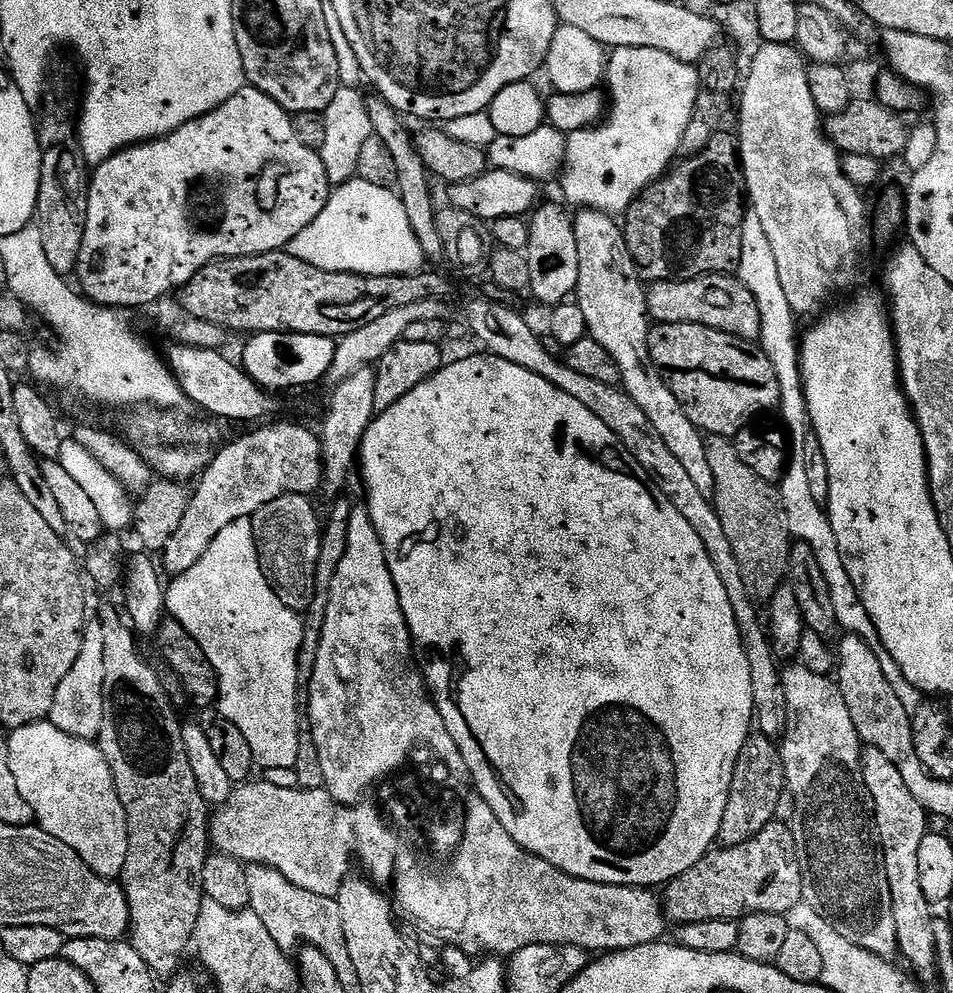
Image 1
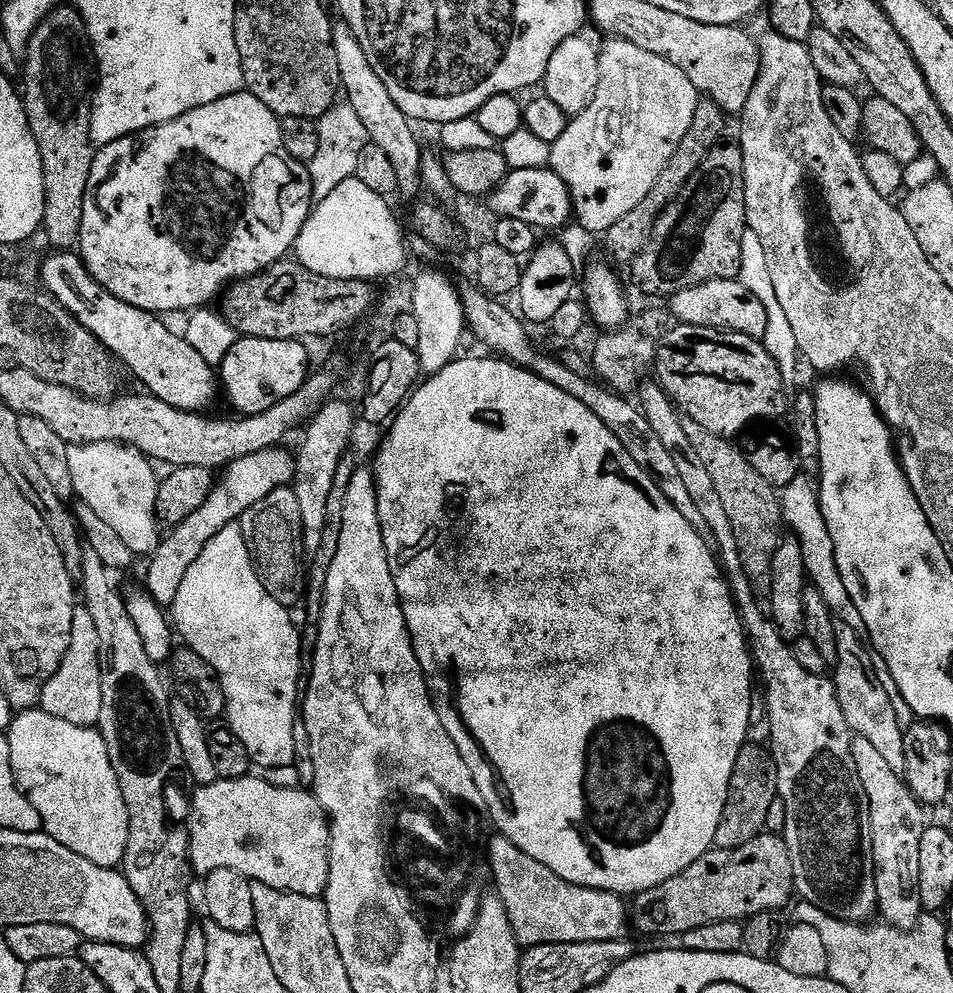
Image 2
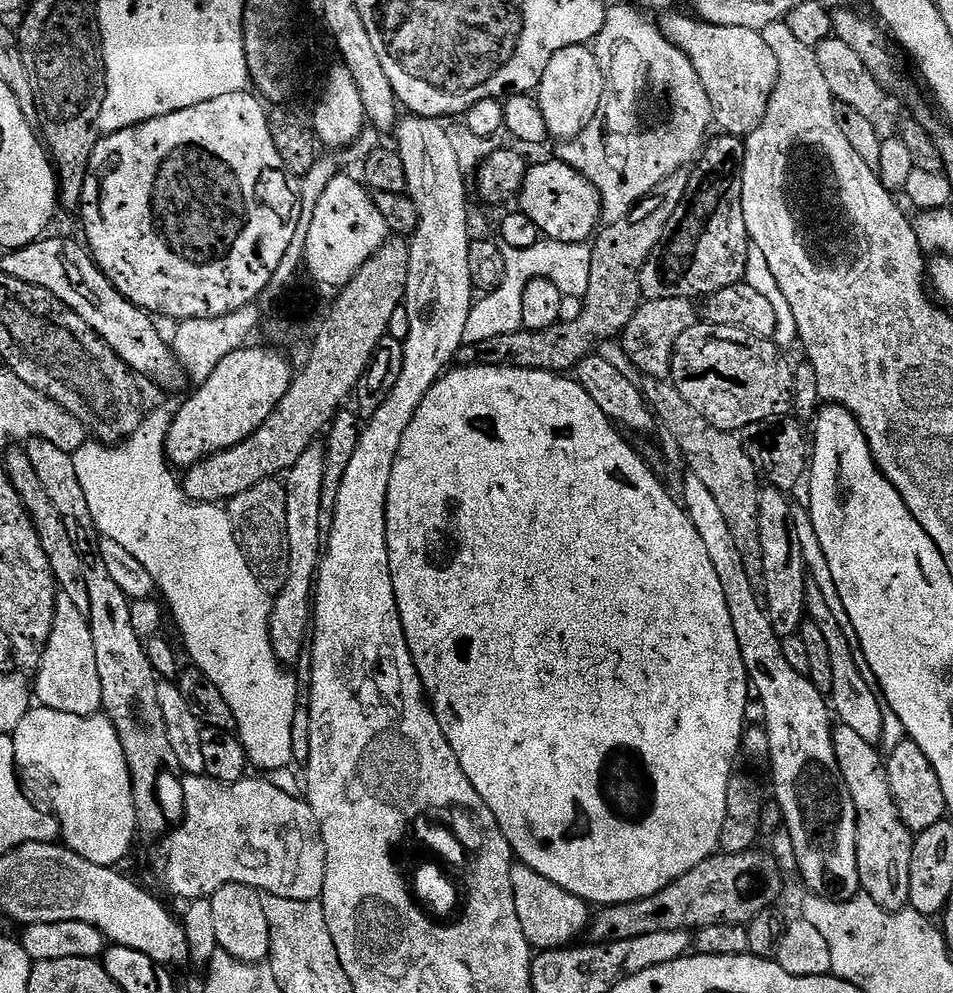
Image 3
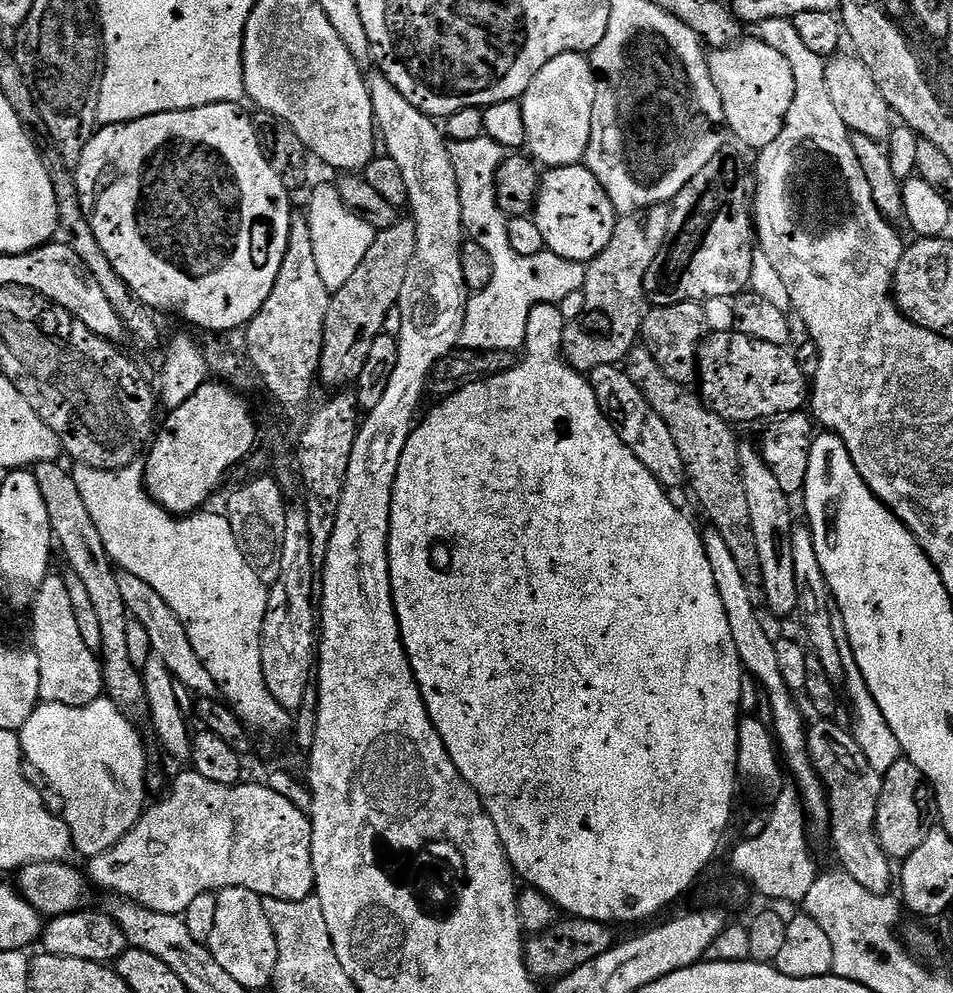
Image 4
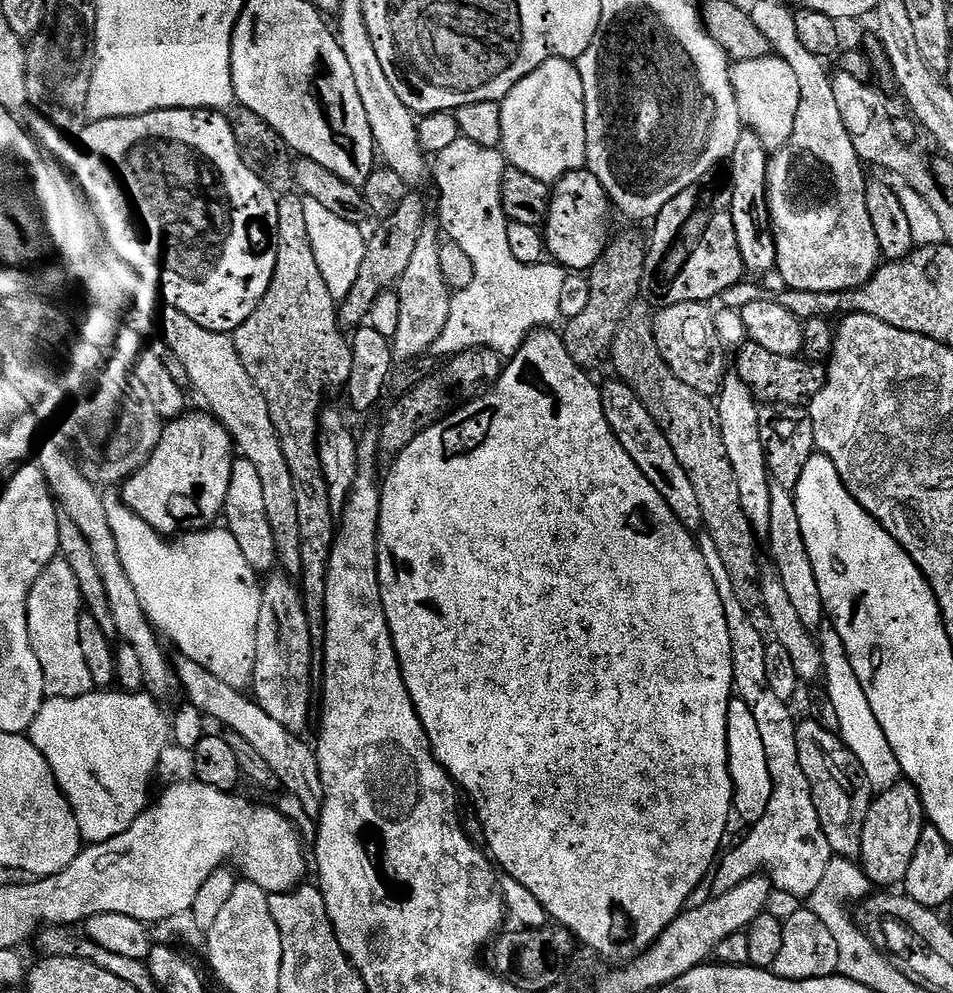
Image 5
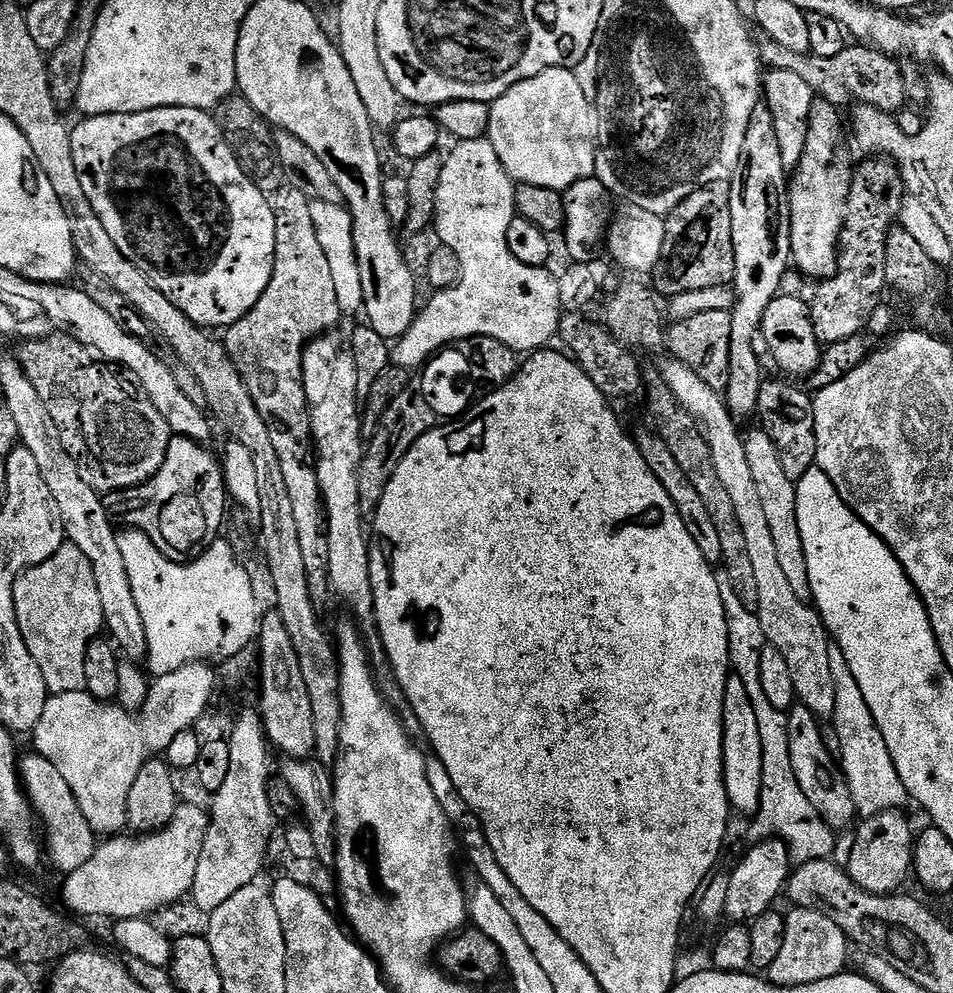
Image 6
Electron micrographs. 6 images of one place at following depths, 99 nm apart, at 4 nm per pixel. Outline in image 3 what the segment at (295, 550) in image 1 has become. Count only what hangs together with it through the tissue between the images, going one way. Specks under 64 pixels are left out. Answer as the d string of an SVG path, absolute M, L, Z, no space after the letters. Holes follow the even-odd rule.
M279 479L258 482L258 486L250 486L246 494L238 494L233 500L227 501L226 509L236 532L237 542L248 560L248 565L252 567L254 578L258 578L262 590L269 597L276 597L286 586L286 578L290 574L290 542L286 530L286 490L283 483Z

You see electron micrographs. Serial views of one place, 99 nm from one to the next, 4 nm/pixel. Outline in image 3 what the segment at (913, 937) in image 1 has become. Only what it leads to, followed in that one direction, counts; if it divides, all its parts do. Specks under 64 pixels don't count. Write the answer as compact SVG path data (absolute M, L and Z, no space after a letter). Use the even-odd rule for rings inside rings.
M840 724L833 731L834 754L838 758L838 766L842 770L842 778L846 782L846 790L850 790L850 798L854 798L856 807L856 821L858 822L858 874L863 895L869 896L878 906L882 906L888 912L901 912L909 907L910 898L910 862L912 861L913 833L905 828L900 821L900 815L896 809L896 799L892 796L888 770L882 756L879 756L877 745L866 742L859 734L854 734L850 726Z

